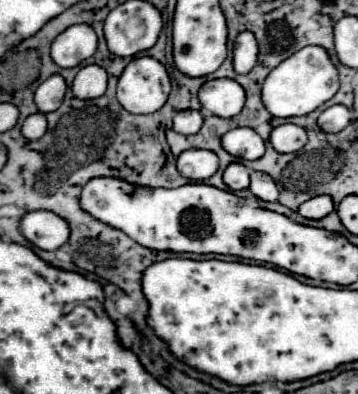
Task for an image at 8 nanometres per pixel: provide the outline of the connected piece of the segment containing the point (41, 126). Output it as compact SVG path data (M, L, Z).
M43 113L29 115L29 117L23 121L23 127L21 127L21 133L23 133L23 137L27 137L27 139L39 139L39 137L43 137L45 131L47 131L47 119L45 119Z

